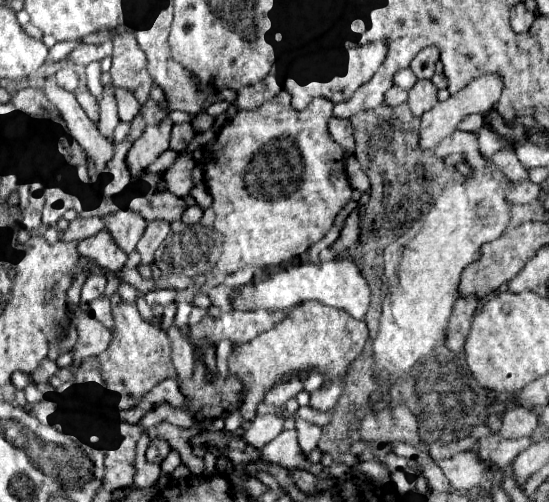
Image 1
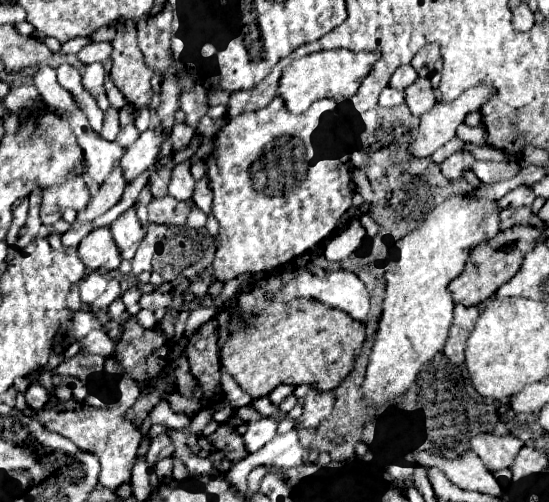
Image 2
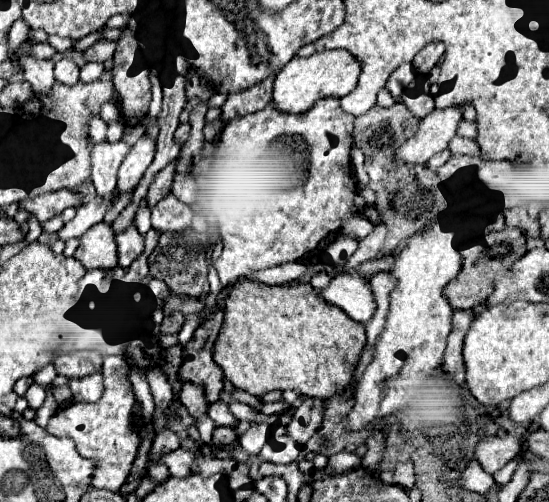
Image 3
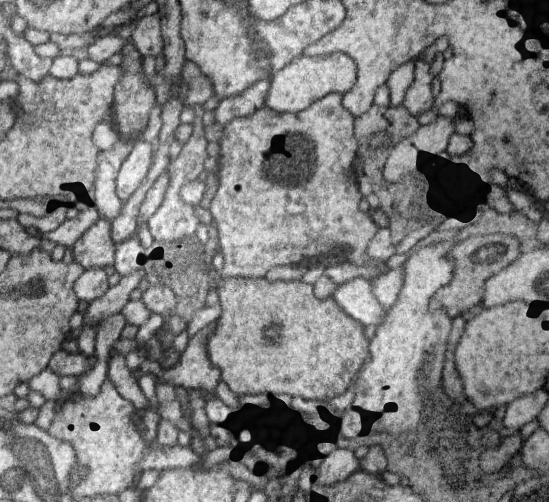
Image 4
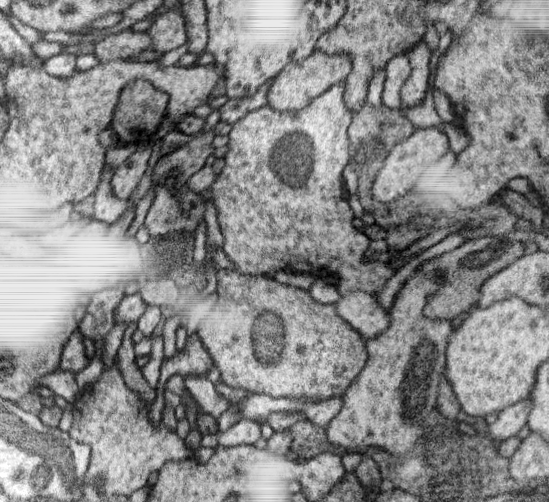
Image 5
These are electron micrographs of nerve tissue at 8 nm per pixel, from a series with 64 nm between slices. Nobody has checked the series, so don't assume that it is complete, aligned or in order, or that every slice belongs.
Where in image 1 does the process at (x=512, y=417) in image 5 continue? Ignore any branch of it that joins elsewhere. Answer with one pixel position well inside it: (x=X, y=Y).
(x=537, y=394)

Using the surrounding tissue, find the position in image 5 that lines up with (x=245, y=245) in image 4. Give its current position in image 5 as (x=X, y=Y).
(x=239, y=235)

